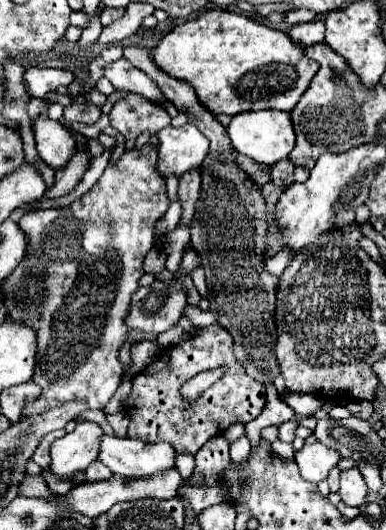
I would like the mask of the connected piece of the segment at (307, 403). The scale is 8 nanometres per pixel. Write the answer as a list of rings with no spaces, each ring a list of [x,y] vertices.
[[[291,390],[279,394],[279,398],[281,398],[285,404],[289,404],[289,406],[295,410],[297,416],[311,416],[311,414],[313,414],[315,410],[319,410],[321,404],[323,404],[323,400],[317,398],[317,396],[307,396],[307,394],[301,396],[301,394],[295,394],[295,392],[291,392]]]

